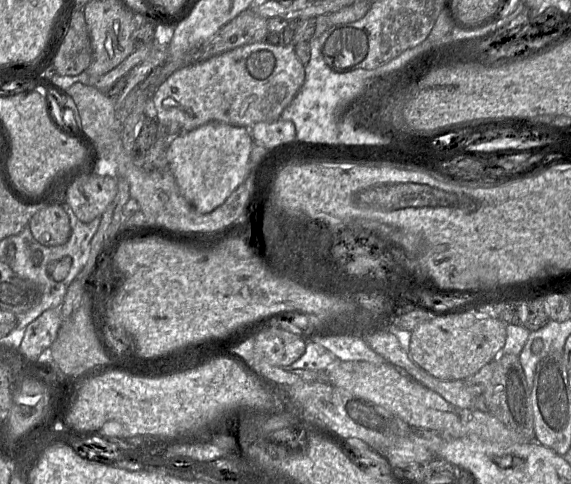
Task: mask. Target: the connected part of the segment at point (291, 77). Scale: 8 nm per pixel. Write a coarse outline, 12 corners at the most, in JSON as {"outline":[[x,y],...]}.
{"outline":[[264,41],[179,68],[158,123],[250,128],[304,80],[293,45]]}

